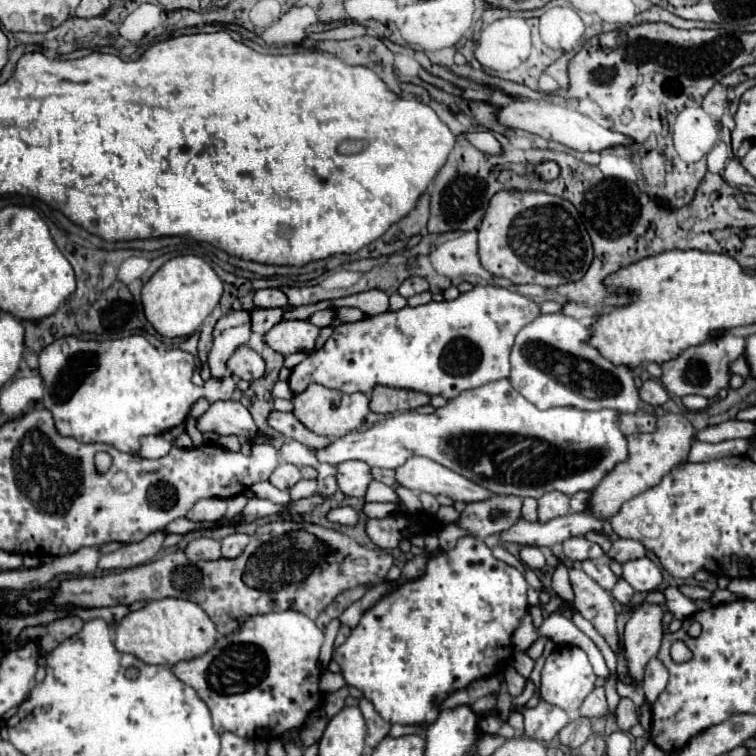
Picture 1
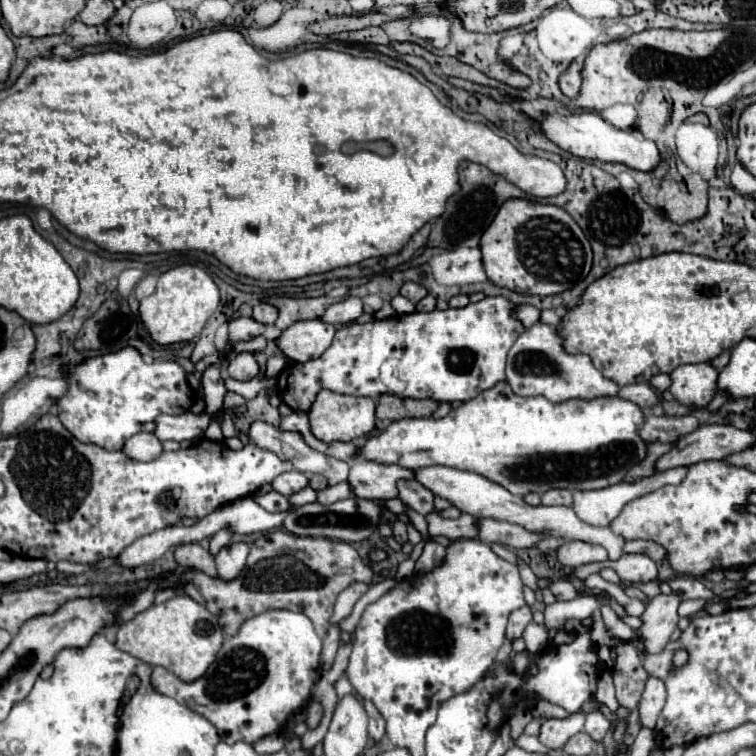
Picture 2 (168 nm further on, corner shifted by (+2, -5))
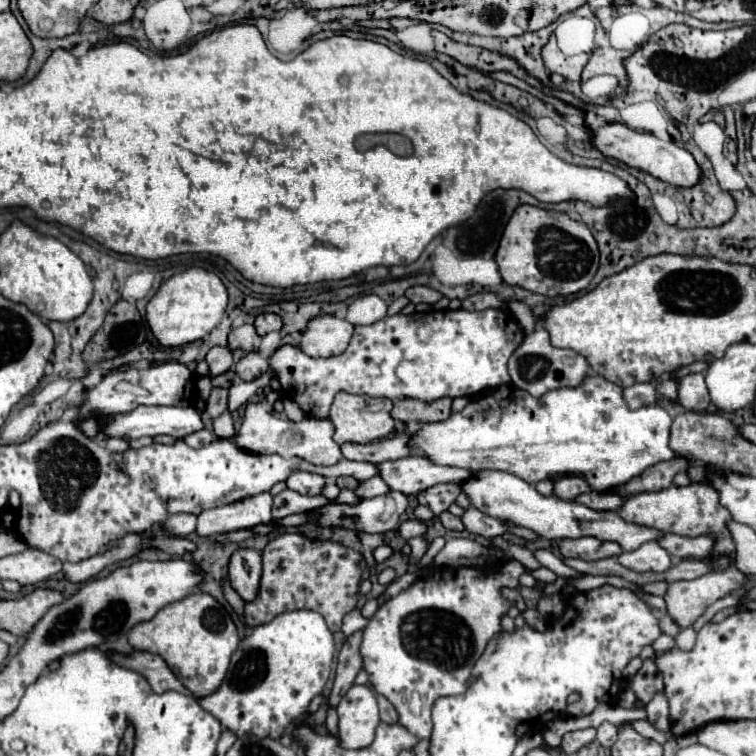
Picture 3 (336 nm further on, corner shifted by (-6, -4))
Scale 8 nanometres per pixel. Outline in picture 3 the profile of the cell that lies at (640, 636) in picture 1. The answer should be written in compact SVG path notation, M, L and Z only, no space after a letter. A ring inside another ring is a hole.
M730 565L722 573L706 573L692 581L676 581L670 583L664 601L666 613L676 621L680 629L694 625L694 621L706 611L706 607L730 591L738 589L746 581L734 565Z

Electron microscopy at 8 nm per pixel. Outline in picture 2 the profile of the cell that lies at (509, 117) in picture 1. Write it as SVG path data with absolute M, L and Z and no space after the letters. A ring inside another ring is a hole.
M582 112L582 114L548 114L542 120L542 134L558 144L562 150L570 152L572 156L586 158L586 160L602 160L602 162L618 162L628 166L630 170L640 172L654 172L662 160L662 154L656 146L656 142L646 138L636 130L626 132L612 124L608 124L600 114L596 112Z

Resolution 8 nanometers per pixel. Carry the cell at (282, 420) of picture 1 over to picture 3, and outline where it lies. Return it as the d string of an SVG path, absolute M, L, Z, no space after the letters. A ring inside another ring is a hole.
M396 435L396 437L388 437L388 439L378 439L374 443L366 443L366 445L358 445L358 443L344 443L342 455L346 459L358 459L358 461L366 461L366 463L382 463L388 459L400 459L412 453L412 449L408 447L408 437L410 435Z

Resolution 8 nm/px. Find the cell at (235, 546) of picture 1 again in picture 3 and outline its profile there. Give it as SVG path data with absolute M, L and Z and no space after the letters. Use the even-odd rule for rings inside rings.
M244 547L232 553L228 563L228 577L232 587L244 601L252 601L256 597L260 573L262 573L260 551Z

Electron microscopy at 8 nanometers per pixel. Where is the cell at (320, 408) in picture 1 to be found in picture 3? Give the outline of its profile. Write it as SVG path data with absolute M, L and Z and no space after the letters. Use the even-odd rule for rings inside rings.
M340 391L334 397L332 409L330 409L330 421L334 423L334 441L338 445L350 441L350 443L370 443L374 439L386 437L394 429L394 419L390 417L392 401L390 399L372 399L366 395L350 395Z

